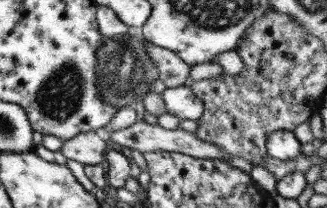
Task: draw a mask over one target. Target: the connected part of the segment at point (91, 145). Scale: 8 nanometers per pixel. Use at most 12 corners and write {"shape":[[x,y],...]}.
{"shape":[[98,132],[63,140],[61,152],[84,166],[104,165],[106,139]]}

